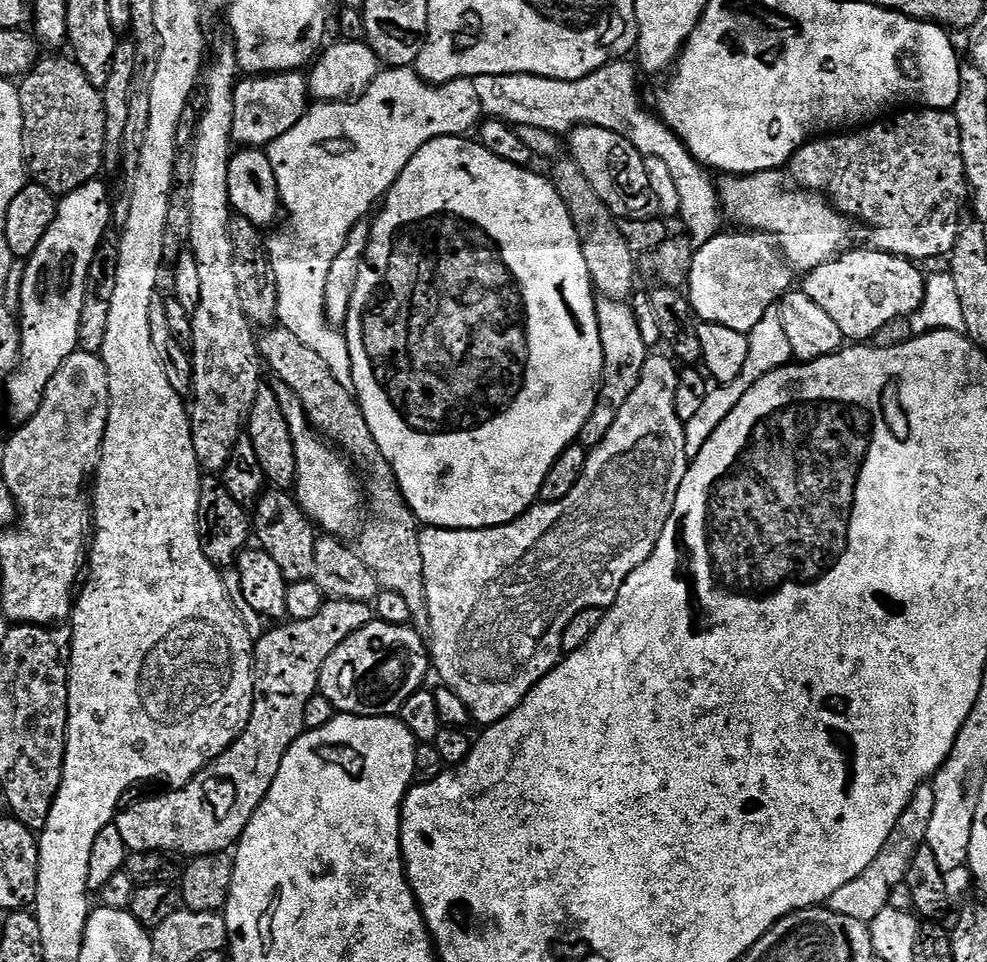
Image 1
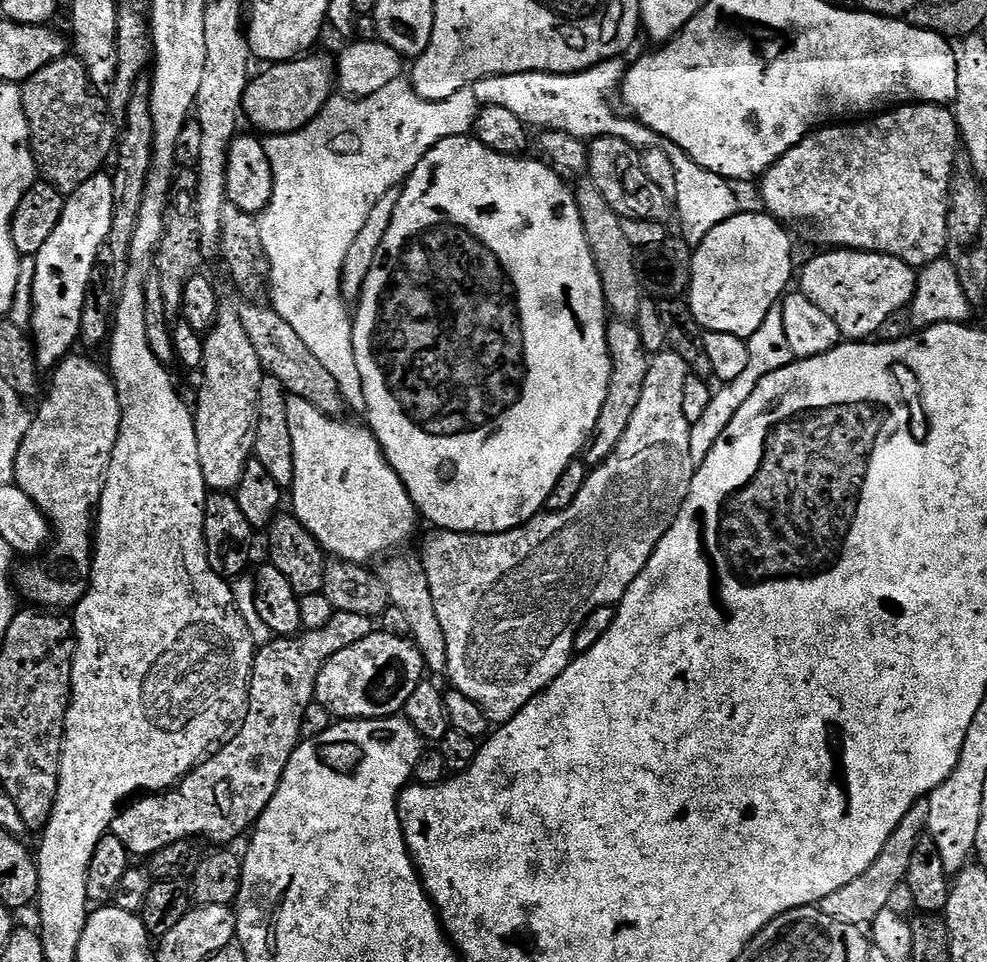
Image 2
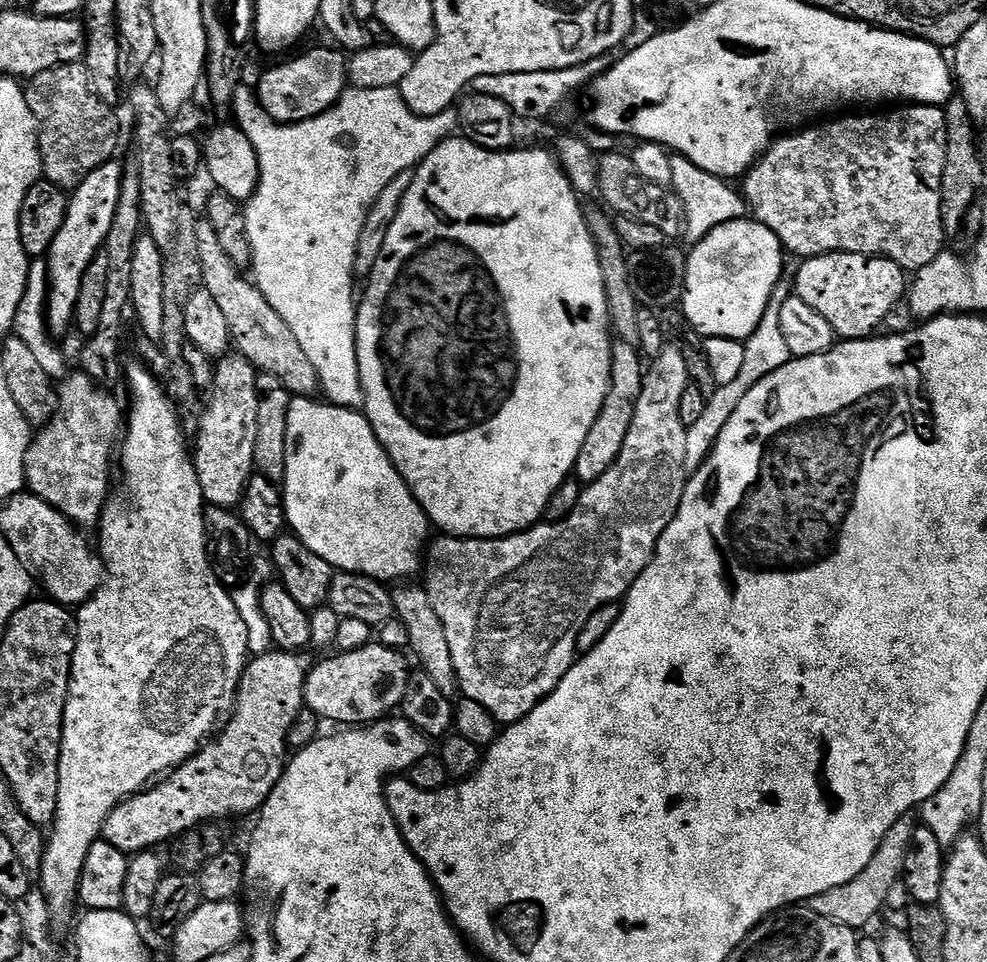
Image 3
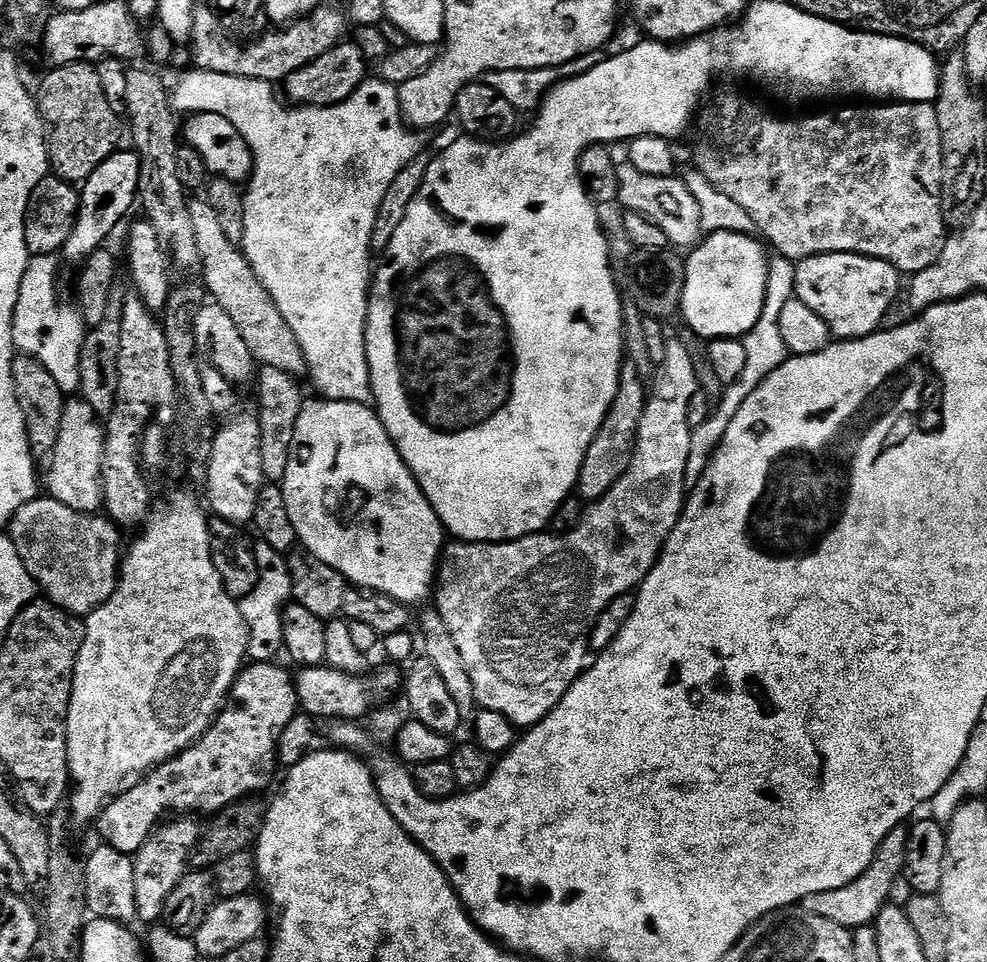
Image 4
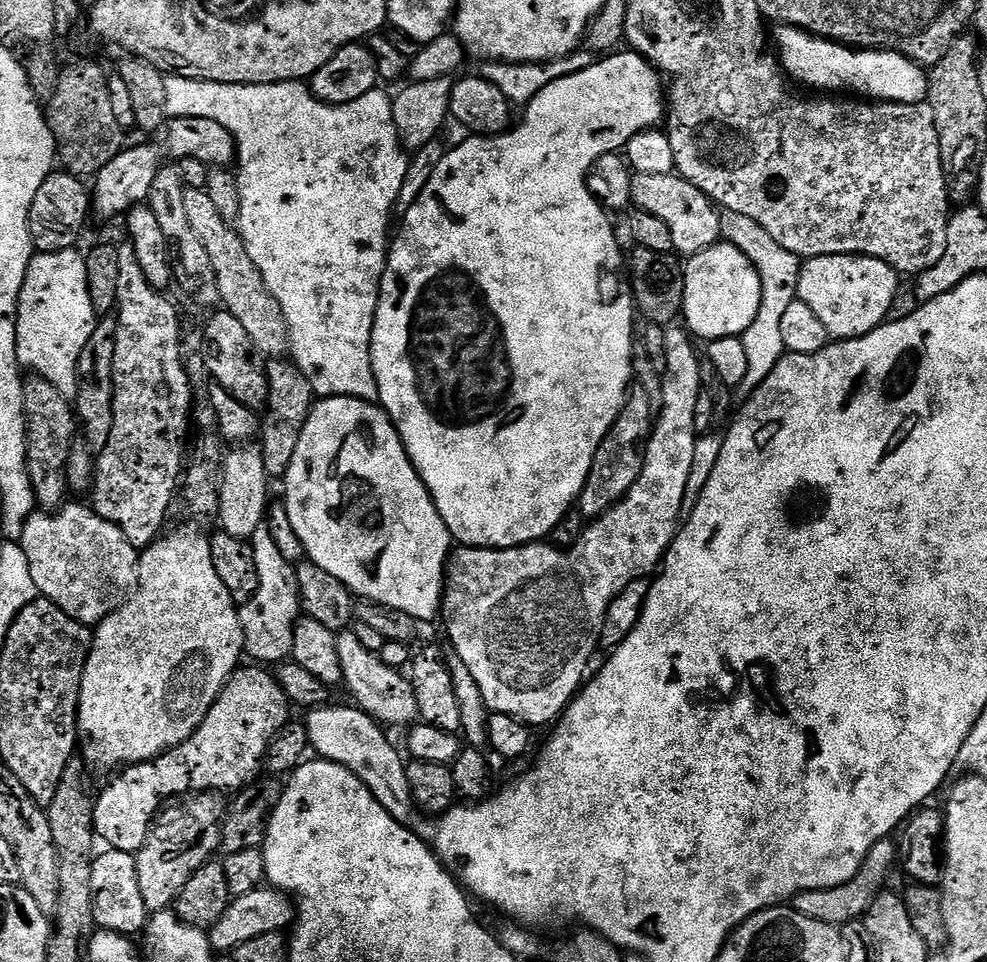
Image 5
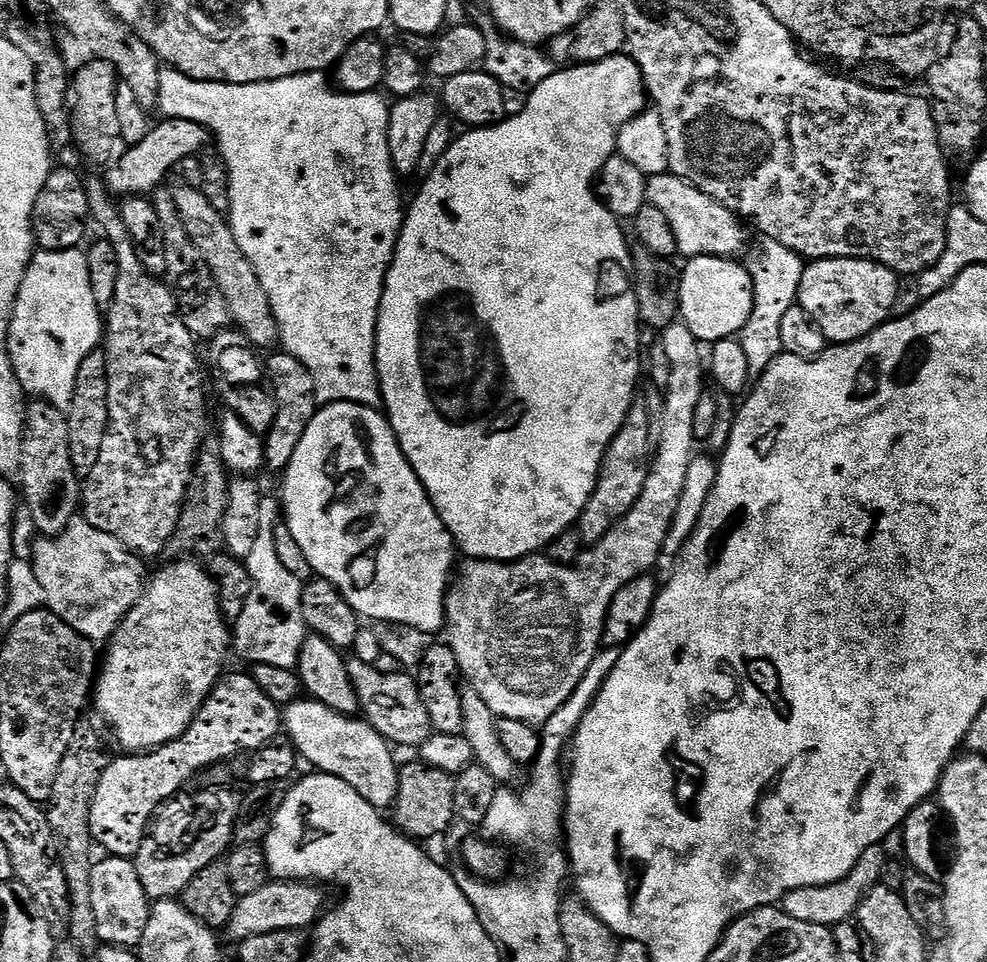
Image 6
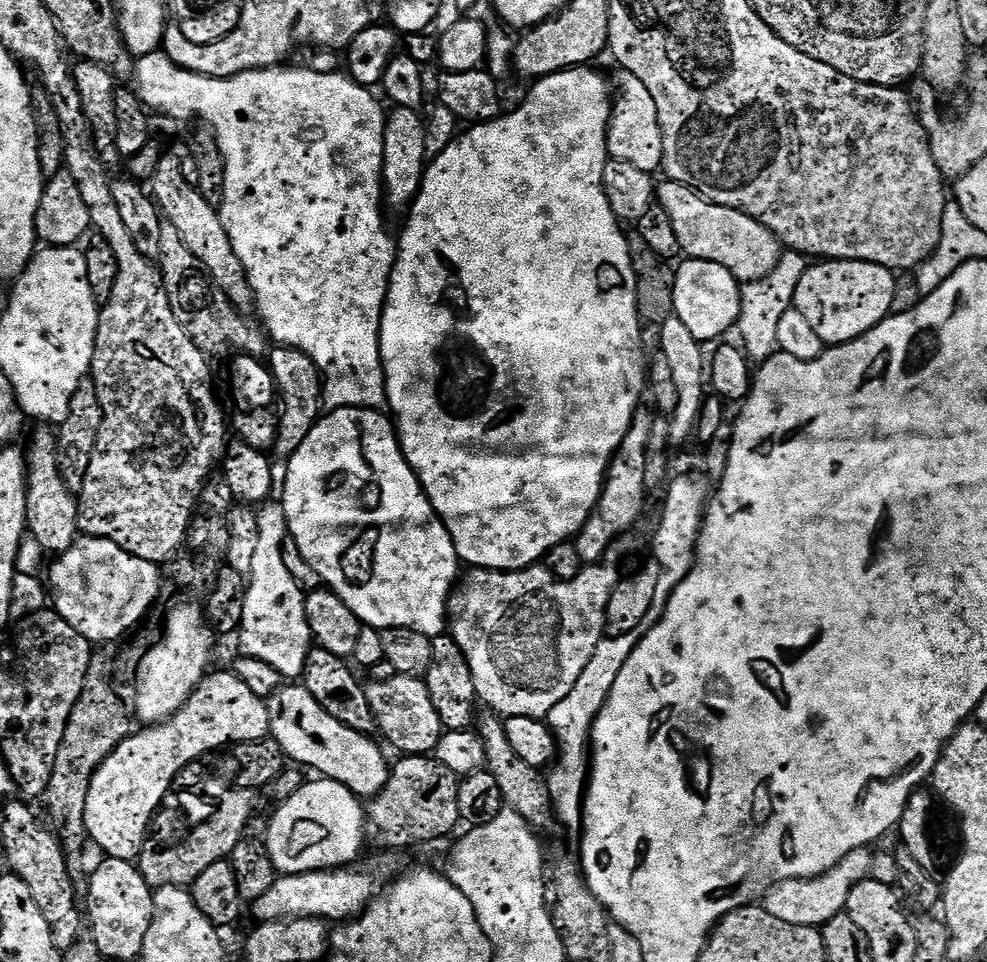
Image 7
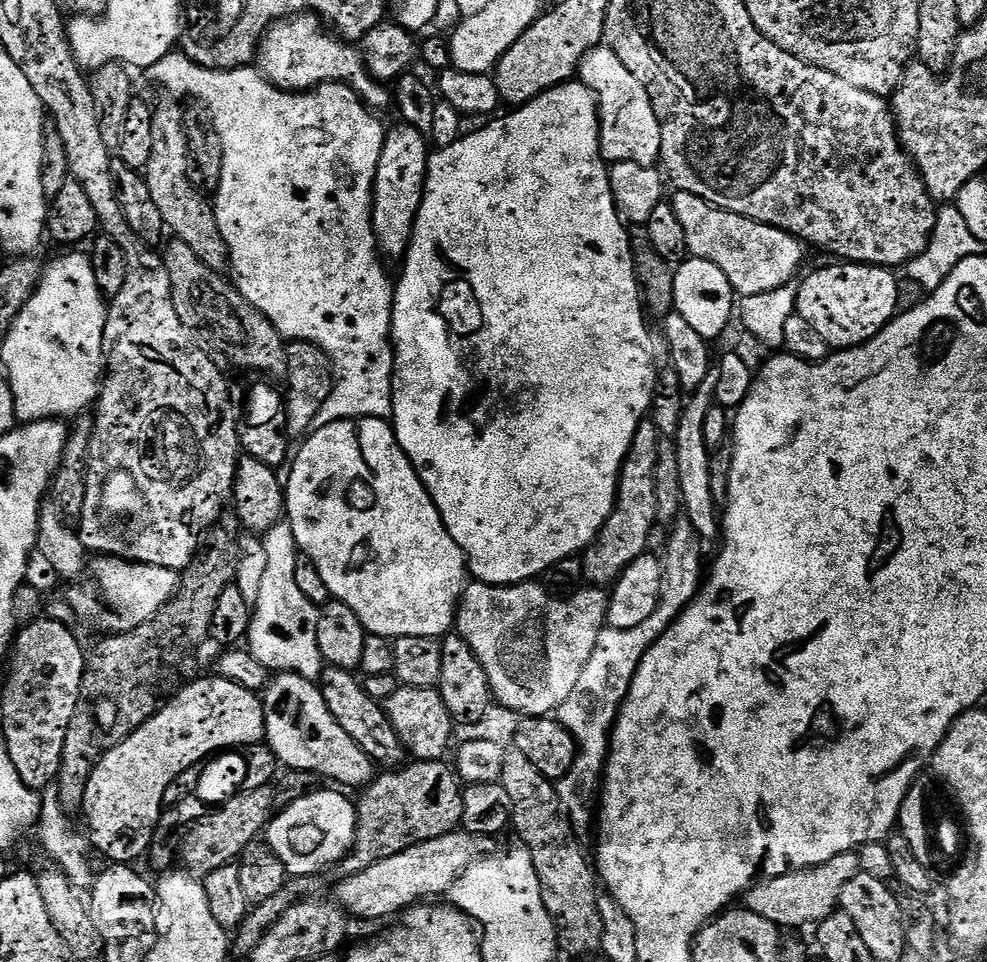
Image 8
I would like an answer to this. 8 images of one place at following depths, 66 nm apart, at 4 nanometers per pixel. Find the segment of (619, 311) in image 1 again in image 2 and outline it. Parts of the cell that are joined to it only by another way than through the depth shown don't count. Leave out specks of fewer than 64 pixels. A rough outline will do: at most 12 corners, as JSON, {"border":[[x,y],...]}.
{"border":[[607,325],[608,397],[582,452],[589,466],[616,448],[638,406],[649,357],[640,329]]}

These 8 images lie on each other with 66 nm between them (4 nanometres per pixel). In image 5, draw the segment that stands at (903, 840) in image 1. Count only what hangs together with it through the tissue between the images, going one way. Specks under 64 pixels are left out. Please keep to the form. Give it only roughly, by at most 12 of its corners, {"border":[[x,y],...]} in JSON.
{"border":[[878,841],[858,874],[798,893],[796,912],[837,926],[859,921],[885,891],[898,844]]}

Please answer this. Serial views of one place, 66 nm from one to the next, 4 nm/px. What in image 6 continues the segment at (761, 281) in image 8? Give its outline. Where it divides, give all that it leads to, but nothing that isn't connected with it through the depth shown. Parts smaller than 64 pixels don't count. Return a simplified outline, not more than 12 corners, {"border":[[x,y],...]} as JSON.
{"border":[[649,176],[684,258],[736,258],[741,217],[682,178]]}

